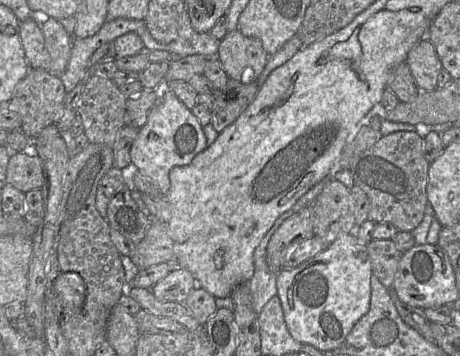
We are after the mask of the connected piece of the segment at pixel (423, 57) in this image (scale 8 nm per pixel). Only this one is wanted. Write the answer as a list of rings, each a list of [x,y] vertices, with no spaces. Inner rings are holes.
[[[427,39],[420,40],[408,53],[405,63],[420,92],[437,90],[443,67],[434,46]]]

